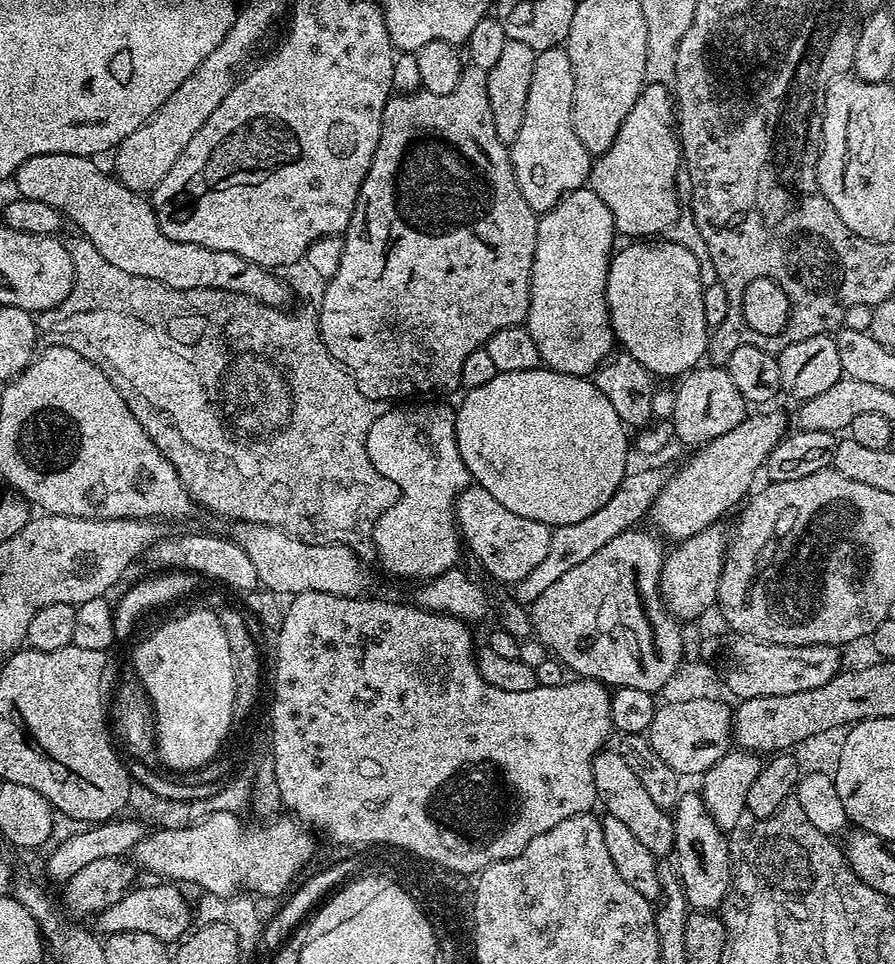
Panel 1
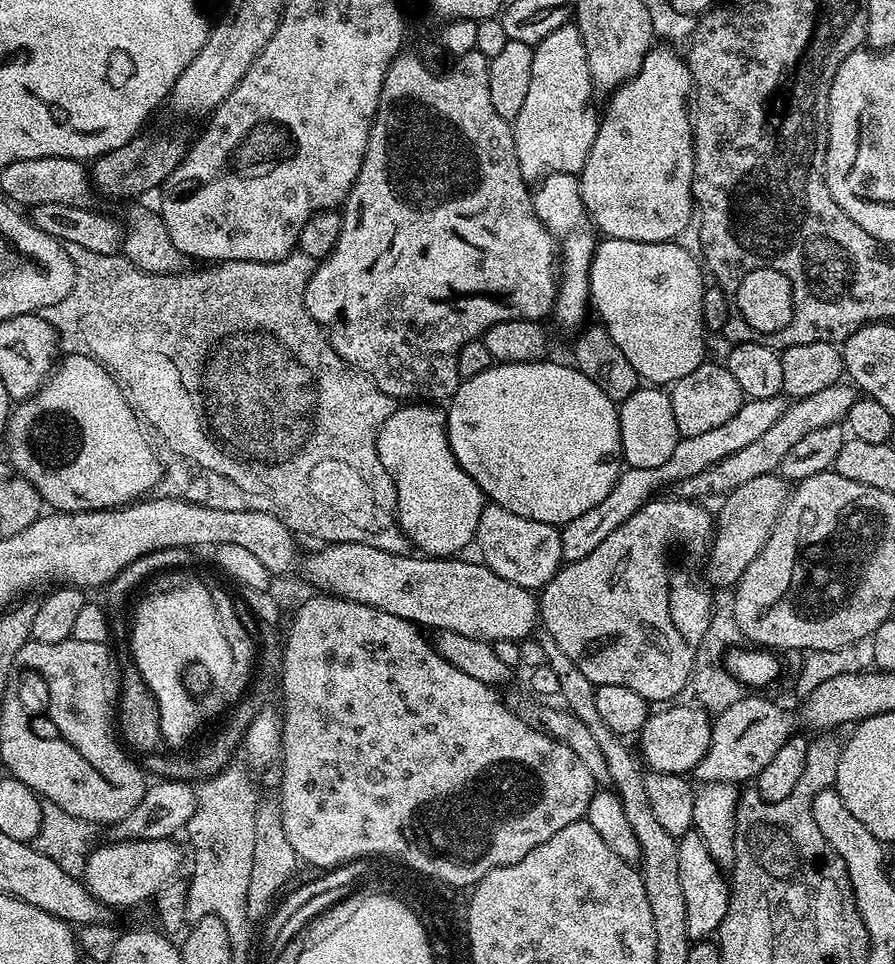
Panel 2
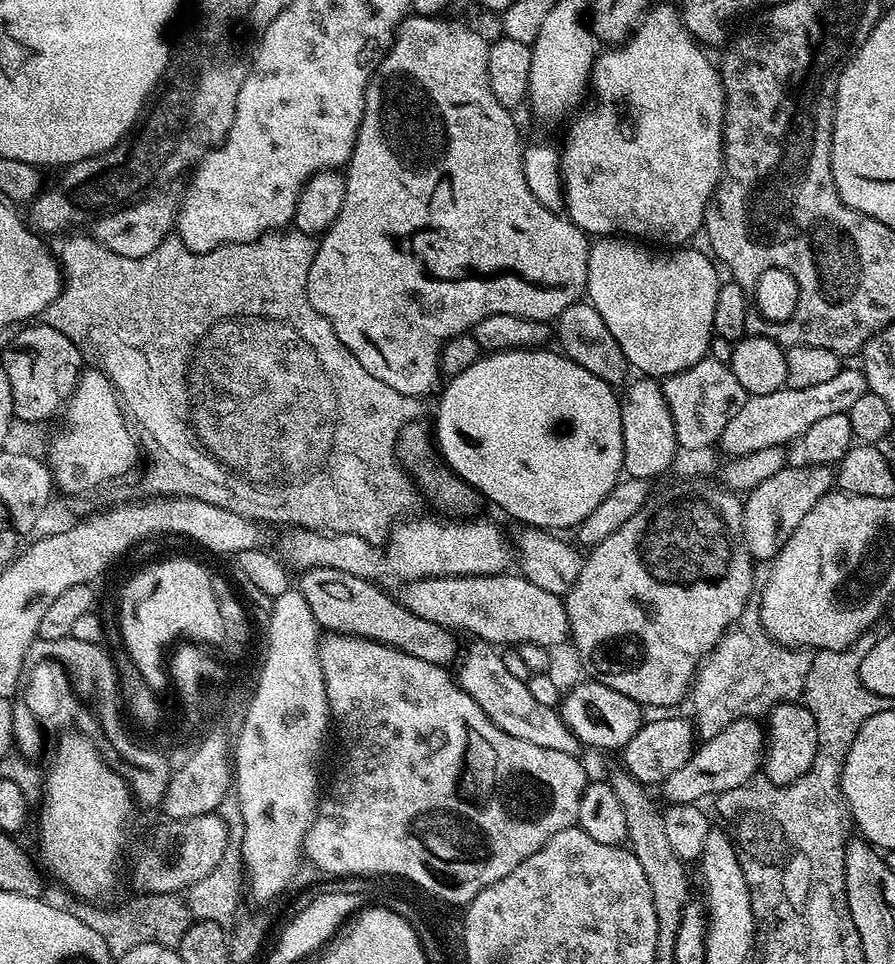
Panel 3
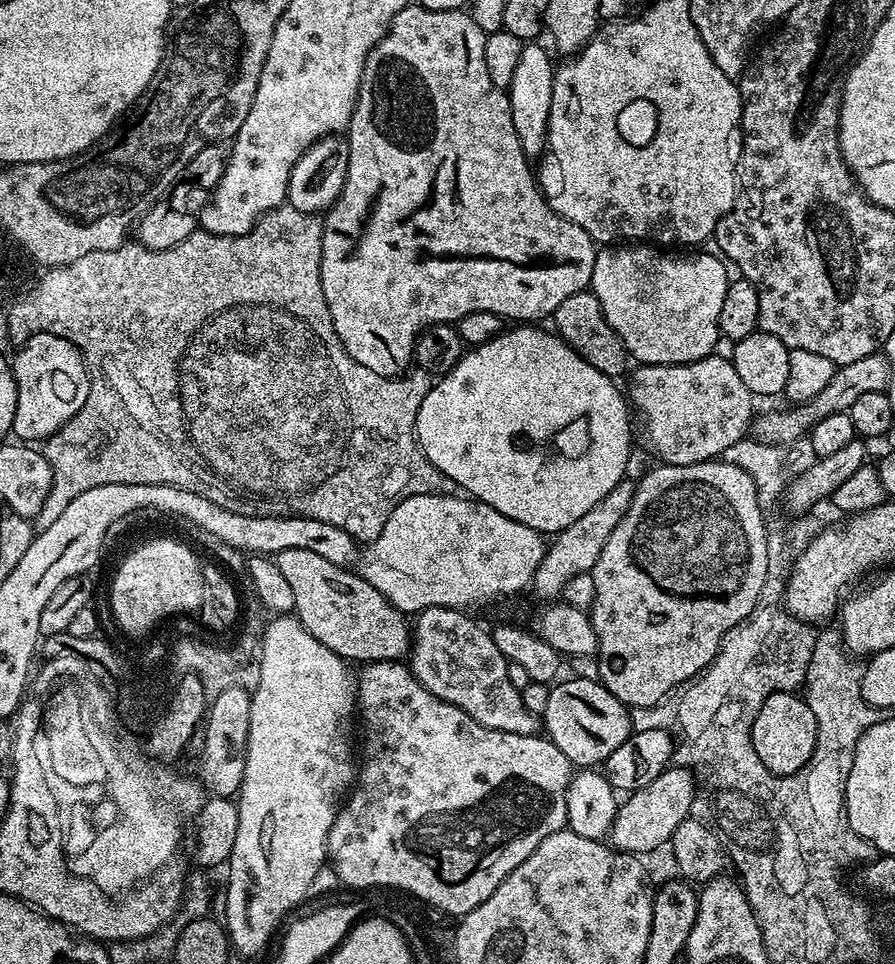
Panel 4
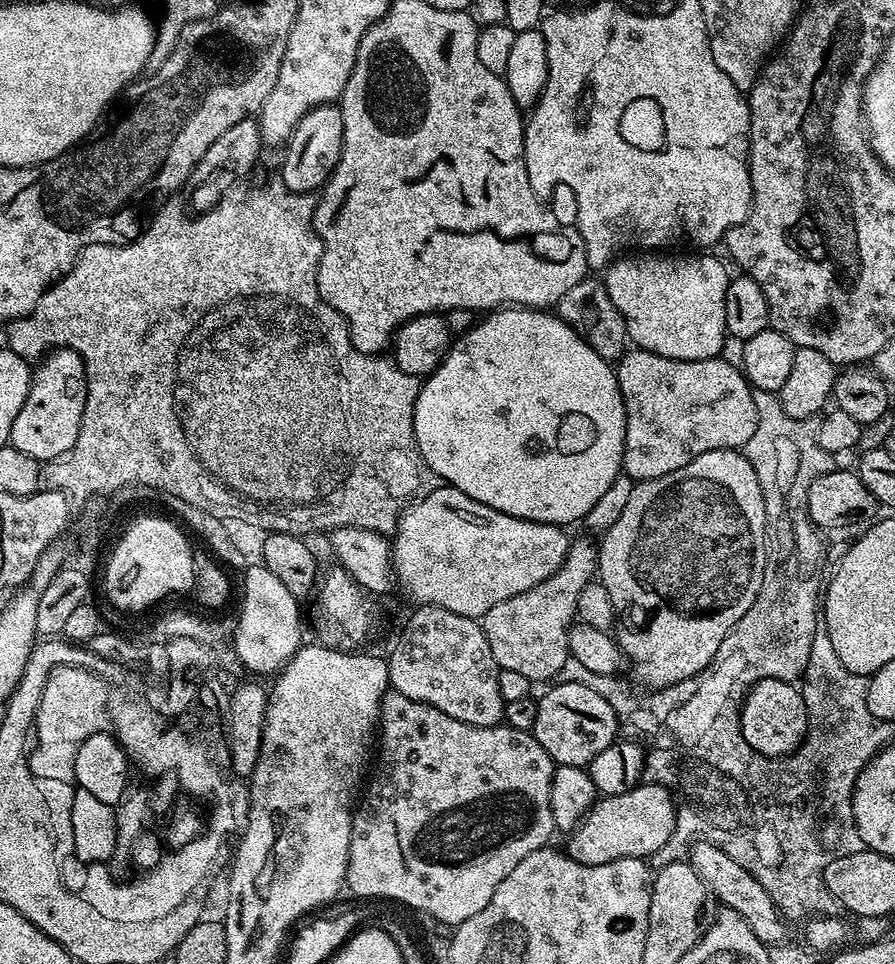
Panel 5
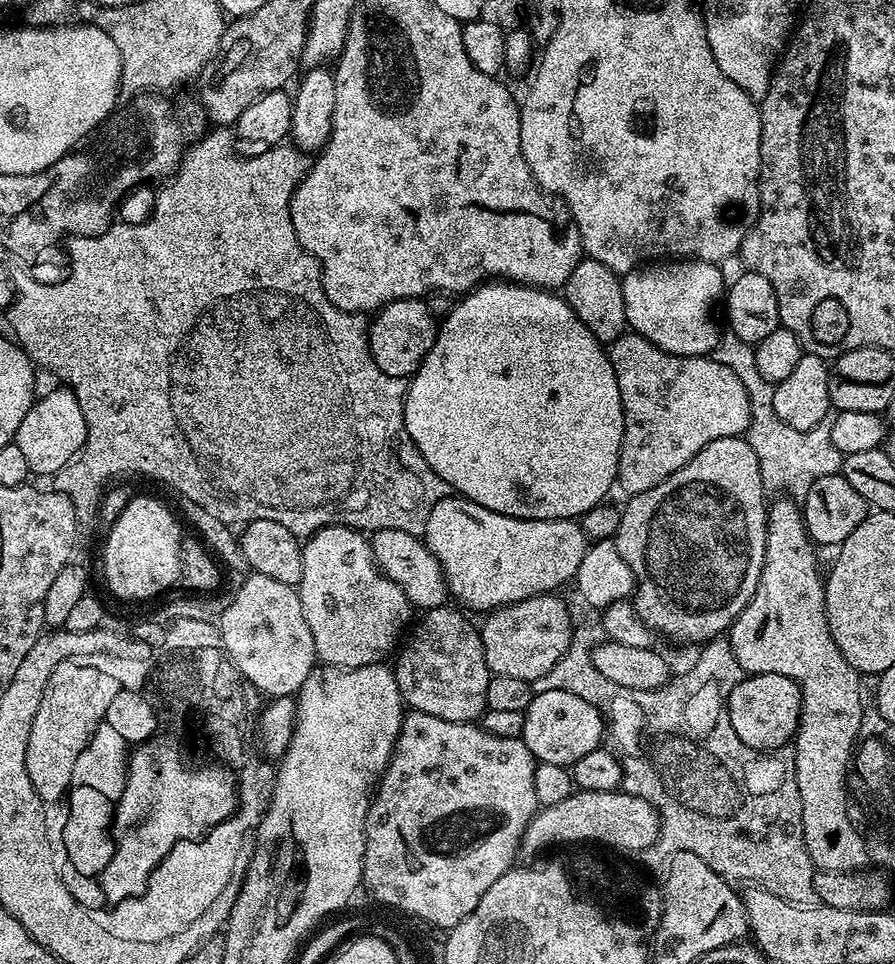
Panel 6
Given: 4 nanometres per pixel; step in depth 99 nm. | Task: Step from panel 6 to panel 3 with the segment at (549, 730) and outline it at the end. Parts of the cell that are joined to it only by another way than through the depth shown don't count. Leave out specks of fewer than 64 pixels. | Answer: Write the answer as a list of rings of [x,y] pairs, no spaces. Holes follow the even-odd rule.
[[[588,678],[585,681],[585,684],[576,684],[569,692],[567,689],[563,693],[558,709],[561,718],[566,722],[566,726],[570,726],[570,730],[580,739],[580,743],[585,749],[616,748],[616,750],[623,750],[630,742],[630,738],[634,738],[634,734],[638,734],[640,729],[641,705],[636,704],[634,698],[626,698],[626,694],[618,694],[618,690],[610,690],[610,686],[602,686],[597,680]]]

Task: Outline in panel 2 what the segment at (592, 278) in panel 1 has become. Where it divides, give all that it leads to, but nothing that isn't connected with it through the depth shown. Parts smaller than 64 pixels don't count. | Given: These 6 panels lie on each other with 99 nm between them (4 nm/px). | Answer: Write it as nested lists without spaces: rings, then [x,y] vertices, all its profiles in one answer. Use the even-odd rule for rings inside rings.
[[[551,172],[535,185],[532,192],[532,205],[538,214],[538,218],[544,223],[546,230],[555,238],[558,245],[558,287],[554,317],[556,316],[557,322],[564,328],[577,327],[576,329],[579,329],[585,323],[585,321],[583,322],[584,315],[587,314],[588,310],[590,312],[589,276],[598,243],[598,236],[594,231],[593,222],[588,217],[588,211],[582,202],[579,175],[571,172]]]

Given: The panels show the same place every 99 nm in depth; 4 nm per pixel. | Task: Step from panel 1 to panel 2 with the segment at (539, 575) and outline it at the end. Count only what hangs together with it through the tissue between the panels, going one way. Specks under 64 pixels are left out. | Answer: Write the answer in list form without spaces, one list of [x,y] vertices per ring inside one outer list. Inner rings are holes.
[[[780,396],[761,400],[745,399],[738,414],[722,422],[722,426],[714,426],[714,430],[706,430],[706,434],[694,434],[680,439],[674,448],[674,454],[662,466],[656,466],[654,469],[625,467],[616,480],[616,485],[610,490],[610,494],[606,494],[606,498],[602,498],[602,502],[594,506],[594,510],[586,510],[586,514],[578,514],[578,518],[574,518],[560,528],[565,561],[586,558],[590,550],[602,546],[602,541],[609,534],[614,534],[614,530],[618,530],[618,526],[622,526],[626,518],[630,518],[642,505],[653,499],[659,493],[656,492],[659,488],[664,488],[667,484],[668,487],[675,486],[679,480],[692,478],[694,474],[702,474],[702,470],[722,462],[722,458],[730,458],[730,454],[738,454],[738,450],[750,446],[750,442],[754,442],[761,434],[766,434],[766,430],[770,430],[770,426],[778,422],[785,407],[785,401]]]

